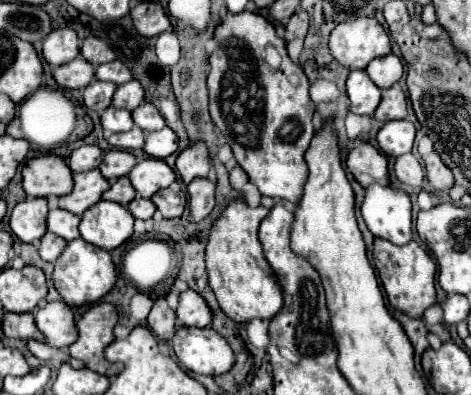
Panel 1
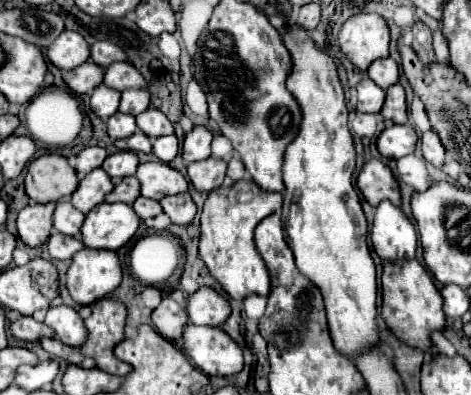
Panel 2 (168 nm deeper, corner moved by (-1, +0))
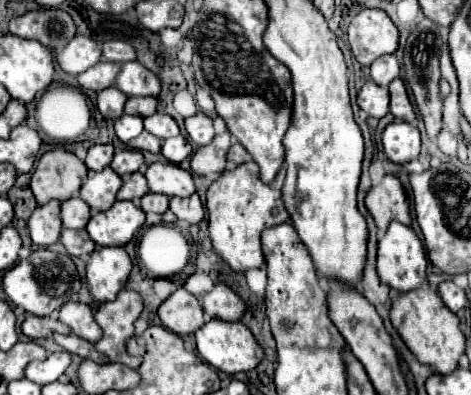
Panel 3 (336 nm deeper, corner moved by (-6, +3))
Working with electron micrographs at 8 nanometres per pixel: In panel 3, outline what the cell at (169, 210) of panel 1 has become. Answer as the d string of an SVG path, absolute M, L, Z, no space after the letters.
M196 193L190 195L190 197L172 197L170 199L170 211L178 219L188 221L190 225L200 223L202 217L204 217L204 207L202 207L202 201Z

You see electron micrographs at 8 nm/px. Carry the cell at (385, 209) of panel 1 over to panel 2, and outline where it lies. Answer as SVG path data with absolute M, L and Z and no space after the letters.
M383 200L375 210L371 242L381 260L409 260L415 258L417 232L401 208L393 206L389 200Z

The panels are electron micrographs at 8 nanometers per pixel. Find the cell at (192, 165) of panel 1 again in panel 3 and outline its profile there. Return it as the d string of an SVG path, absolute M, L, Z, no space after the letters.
M196 113L194 117L186 119L186 131L190 141L196 147L202 147L206 143L210 143L214 139L214 127L212 127L212 119L206 117L204 113Z

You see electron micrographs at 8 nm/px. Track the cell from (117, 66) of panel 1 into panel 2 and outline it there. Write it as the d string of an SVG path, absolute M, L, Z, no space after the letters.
M113 62L105 70L105 86L123 92L129 88L145 88L145 78L141 78L141 72L131 62Z

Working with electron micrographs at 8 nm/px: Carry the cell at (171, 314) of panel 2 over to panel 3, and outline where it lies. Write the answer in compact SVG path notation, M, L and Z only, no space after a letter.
M182 287L176 289L158 307L158 317L162 325L176 335L194 333L204 325L204 311L200 307L200 301L188 291L184 291Z

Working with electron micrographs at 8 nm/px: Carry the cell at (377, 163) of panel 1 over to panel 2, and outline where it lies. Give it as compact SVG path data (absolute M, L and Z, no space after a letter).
M371 158L369 162L365 162L357 178L357 186L373 208L379 206L379 202L383 200L389 200L395 206L401 206L401 194L399 194L397 180L393 178L393 172L377 158Z

